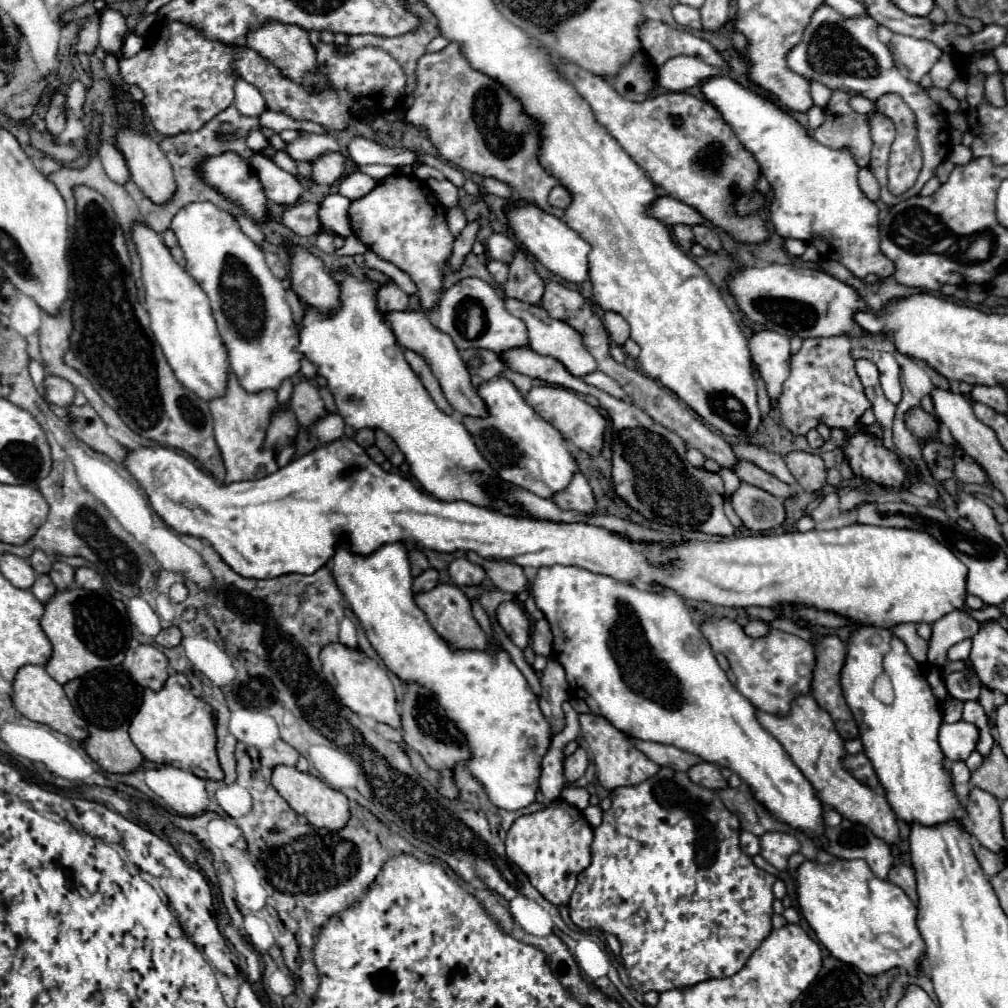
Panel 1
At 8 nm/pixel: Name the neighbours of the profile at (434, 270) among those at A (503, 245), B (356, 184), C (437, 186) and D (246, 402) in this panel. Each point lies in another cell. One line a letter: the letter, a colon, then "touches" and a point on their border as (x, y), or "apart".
A: apart
B: touches (365, 194)
C: touches (434, 194)
D: apart

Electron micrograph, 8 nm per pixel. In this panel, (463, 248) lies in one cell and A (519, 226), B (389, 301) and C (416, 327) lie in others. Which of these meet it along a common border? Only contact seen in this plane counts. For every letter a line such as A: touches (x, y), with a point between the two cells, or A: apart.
A: apart
B: apart
C: apart

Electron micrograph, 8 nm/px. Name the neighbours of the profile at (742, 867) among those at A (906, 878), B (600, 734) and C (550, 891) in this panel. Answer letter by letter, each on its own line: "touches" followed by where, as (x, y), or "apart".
A: apart
B: touches (637, 783)
C: touches (582, 869)

